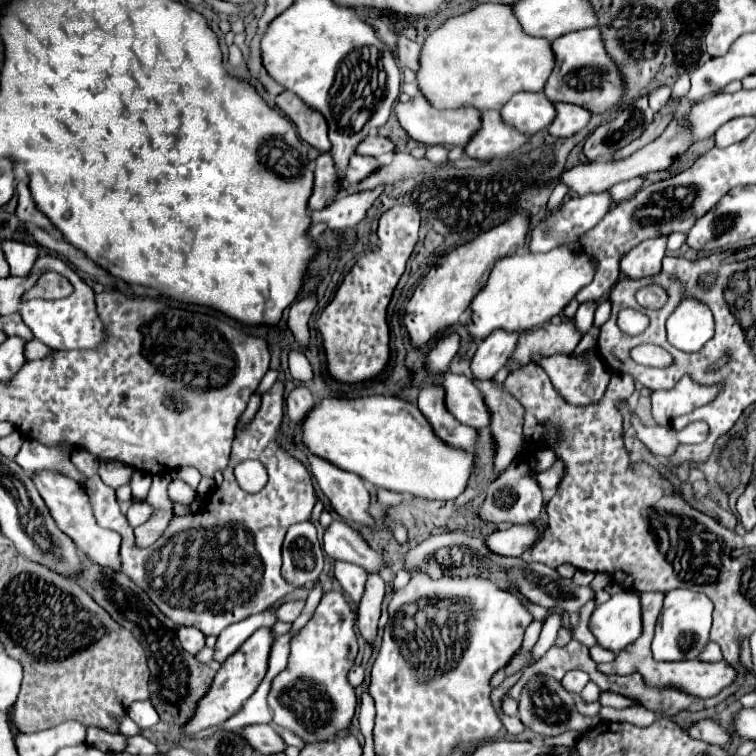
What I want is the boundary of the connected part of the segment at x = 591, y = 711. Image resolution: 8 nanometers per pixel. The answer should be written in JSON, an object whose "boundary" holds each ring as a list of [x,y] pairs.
{"boundary":[[[574,695],[574,699],[576,699],[578,711],[580,711],[582,715],[586,715],[586,717],[596,717],[596,715],[598,715],[598,711],[600,711],[600,703],[598,703],[598,701],[596,701],[596,703],[584,703],[584,701],[580,699],[580,695]]]}

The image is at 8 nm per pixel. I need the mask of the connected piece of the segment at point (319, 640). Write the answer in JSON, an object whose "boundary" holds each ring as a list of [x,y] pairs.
{"boundary":[[[326,591],[312,619],[292,639],[290,665],[278,673],[268,693],[268,705],[274,713],[274,725],[300,735],[304,741],[326,741],[344,731],[356,709],[354,687],[346,681],[358,653],[354,633],[356,617],[338,591]]]}

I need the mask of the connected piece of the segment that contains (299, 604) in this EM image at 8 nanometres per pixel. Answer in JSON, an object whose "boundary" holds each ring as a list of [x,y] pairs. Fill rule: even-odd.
{"boundary":[[[300,599],[300,601],[290,601],[290,603],[280,605],[280,609],[278,609],[278,621],[292,623],[292,621],[302,613],[304,605],[306,605],[306,601],[302,601],[302,599]]]}

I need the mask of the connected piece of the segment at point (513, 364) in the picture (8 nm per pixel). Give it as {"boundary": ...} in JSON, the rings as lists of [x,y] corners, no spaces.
{"boundary":[[[564,321],[560,325],[546,323],[530,333],[522,333],[518,339],[518,347],[510,355],[506,367],[510,371],[526,367],[528,363],[534,363],[534,357],[548,357],[556,353],[572,353],[576,343],[580,341],[582,333],[576,331],[572,321]]]}

